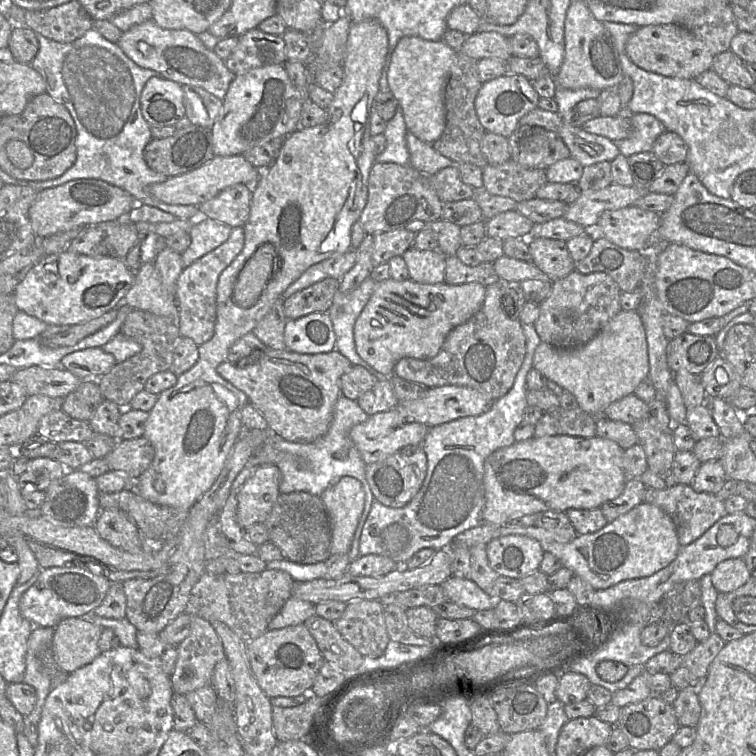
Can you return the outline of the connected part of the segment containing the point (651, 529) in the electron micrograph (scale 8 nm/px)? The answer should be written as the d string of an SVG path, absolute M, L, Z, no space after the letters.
M646 502L608 522L597 532L577 535L568 543L556 541L552 533L547 544L548 552L554 554L562 566L595 590L606 589L624 580L651 576L668 566L681 548L672 519L659 507Z

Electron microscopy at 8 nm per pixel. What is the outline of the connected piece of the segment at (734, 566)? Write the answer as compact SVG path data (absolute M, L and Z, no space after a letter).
M730 558L717 564L711 576L717 592L729 593L742 587L752 575L743 558Z

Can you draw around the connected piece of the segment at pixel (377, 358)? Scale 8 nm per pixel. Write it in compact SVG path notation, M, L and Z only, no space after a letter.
M392 278L378 282L354 326L356 352L376 371L394 376L395 365L402 358L427 360L438 355L448 334L480 310L485 294L486 287L477 282L423 284Z

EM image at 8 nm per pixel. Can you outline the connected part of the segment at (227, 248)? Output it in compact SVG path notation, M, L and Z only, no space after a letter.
M232 227L228 239L182 269L176 282L177 326L180 336L191 338L197 346L210 340L216 321L216 288L221 272L235 259L244 246L243 227Z

